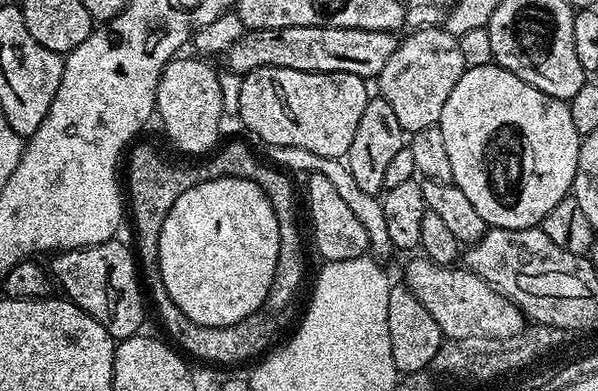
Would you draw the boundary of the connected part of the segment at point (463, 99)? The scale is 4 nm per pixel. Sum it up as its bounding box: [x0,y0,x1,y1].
[438,62,582,230]

